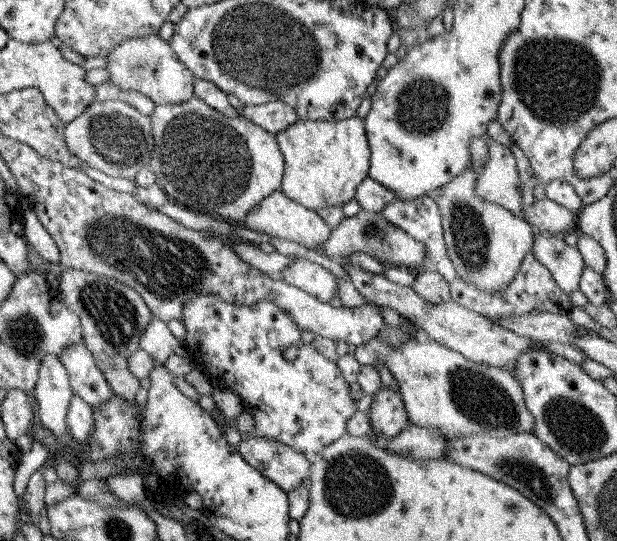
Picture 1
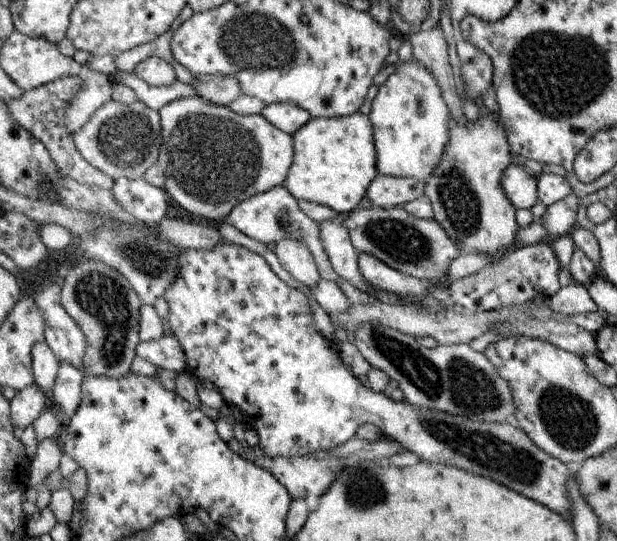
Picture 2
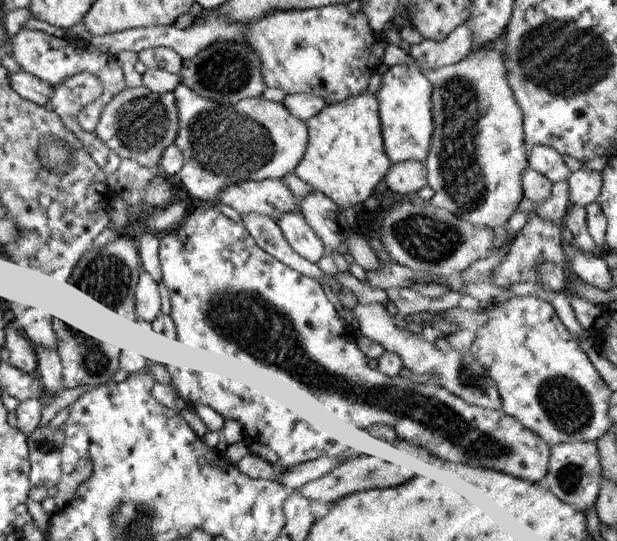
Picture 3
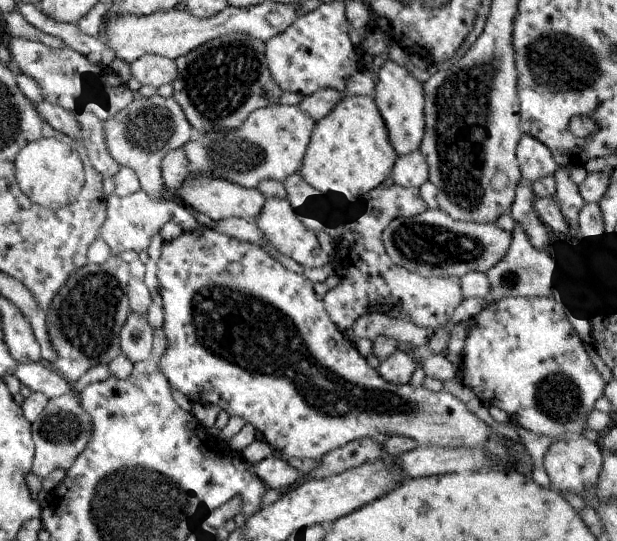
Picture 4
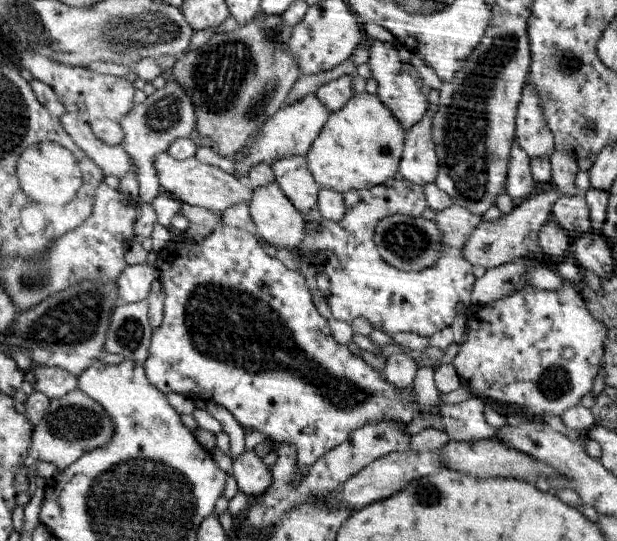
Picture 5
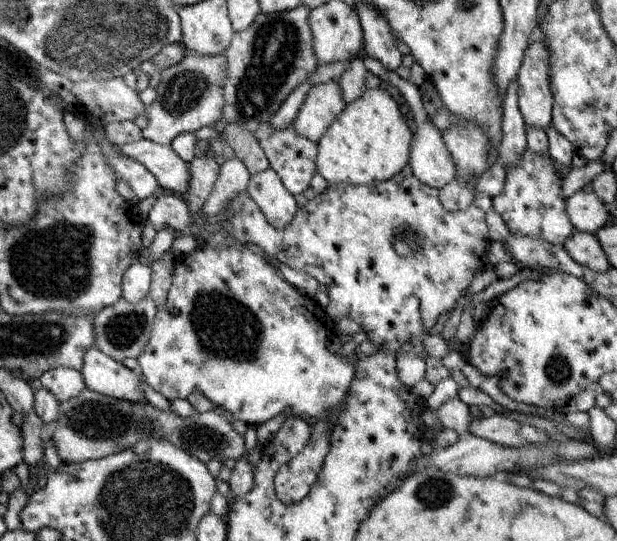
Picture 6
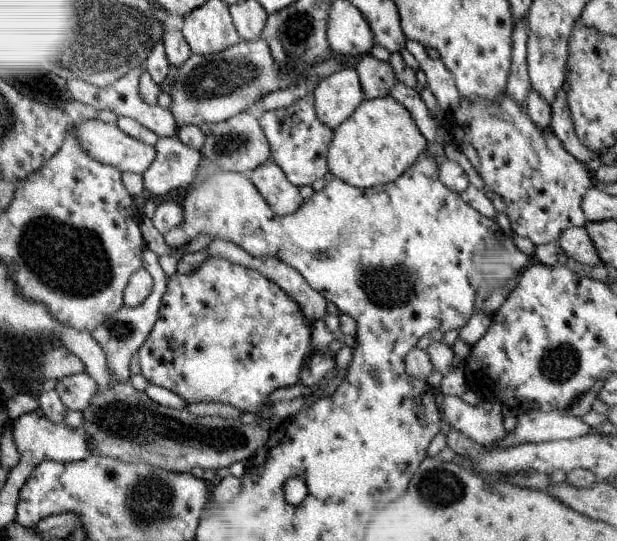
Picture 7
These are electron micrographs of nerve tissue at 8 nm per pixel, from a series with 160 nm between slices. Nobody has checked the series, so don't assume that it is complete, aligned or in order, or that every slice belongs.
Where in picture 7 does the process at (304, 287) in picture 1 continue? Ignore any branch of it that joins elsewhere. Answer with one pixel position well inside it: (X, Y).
(280, 196)

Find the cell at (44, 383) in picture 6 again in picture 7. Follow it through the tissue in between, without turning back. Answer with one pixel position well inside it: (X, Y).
(75, 392)

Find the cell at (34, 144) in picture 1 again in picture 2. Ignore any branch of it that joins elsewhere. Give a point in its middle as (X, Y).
(42, 111)

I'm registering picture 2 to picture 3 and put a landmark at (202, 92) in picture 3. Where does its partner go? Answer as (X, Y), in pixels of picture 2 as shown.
(196, 104)

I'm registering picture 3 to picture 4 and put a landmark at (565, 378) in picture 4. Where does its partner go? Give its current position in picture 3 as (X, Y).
(567, 374)

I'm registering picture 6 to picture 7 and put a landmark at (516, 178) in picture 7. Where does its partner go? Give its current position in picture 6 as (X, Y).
(516, 178)

